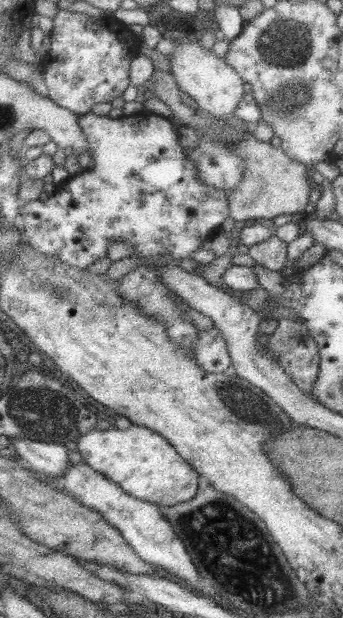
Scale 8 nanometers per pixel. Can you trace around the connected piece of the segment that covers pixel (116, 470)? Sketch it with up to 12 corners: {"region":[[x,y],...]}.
{"region":[[132,423],[92,430],[83,462],[165,508],[203,480],[162,434]]}

